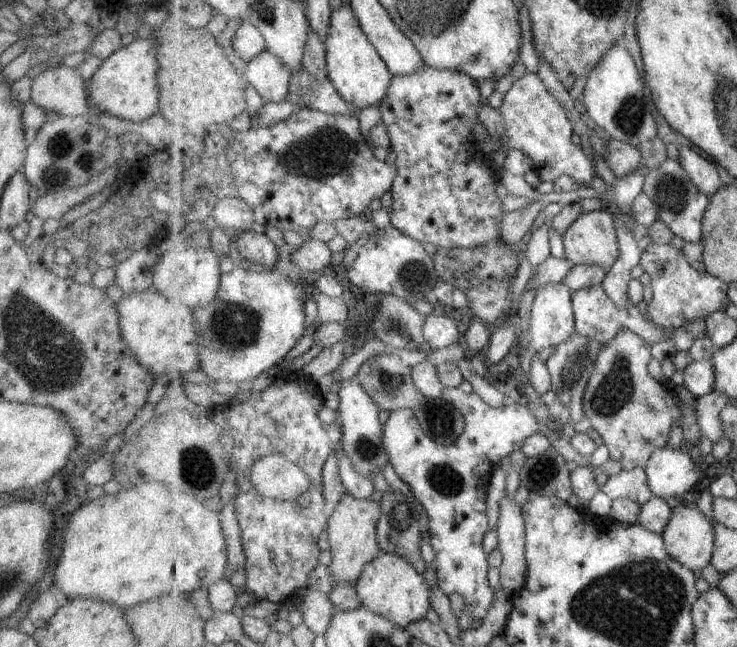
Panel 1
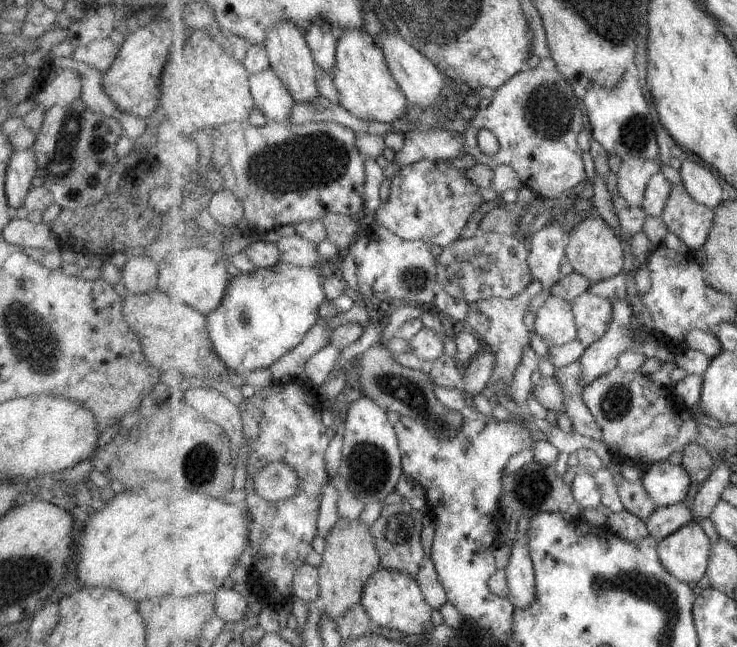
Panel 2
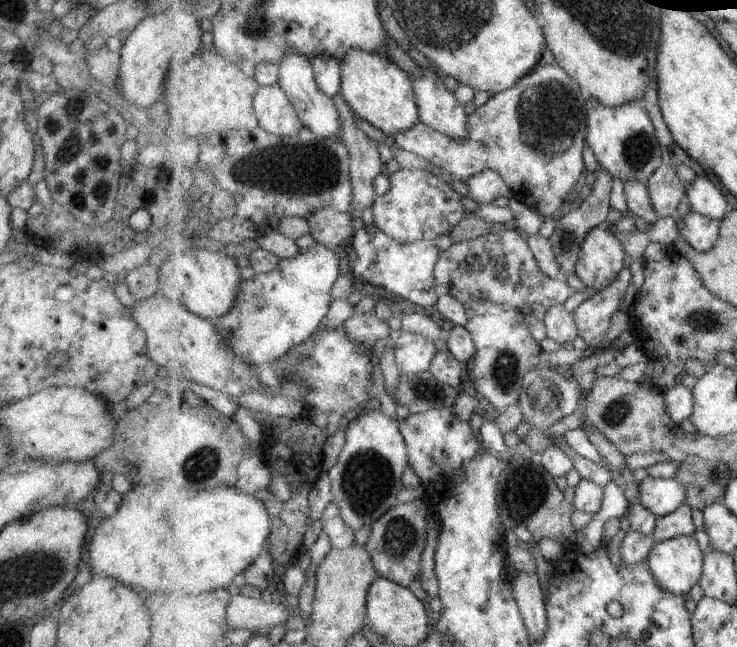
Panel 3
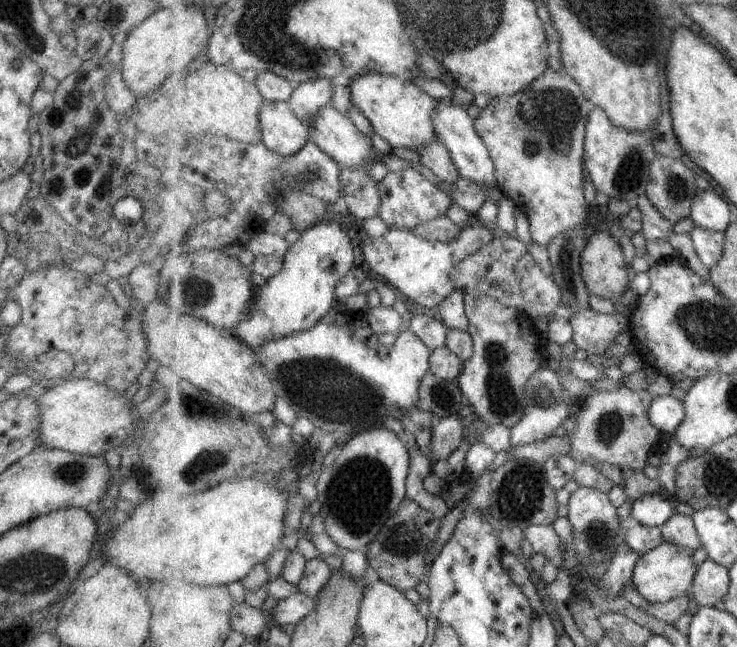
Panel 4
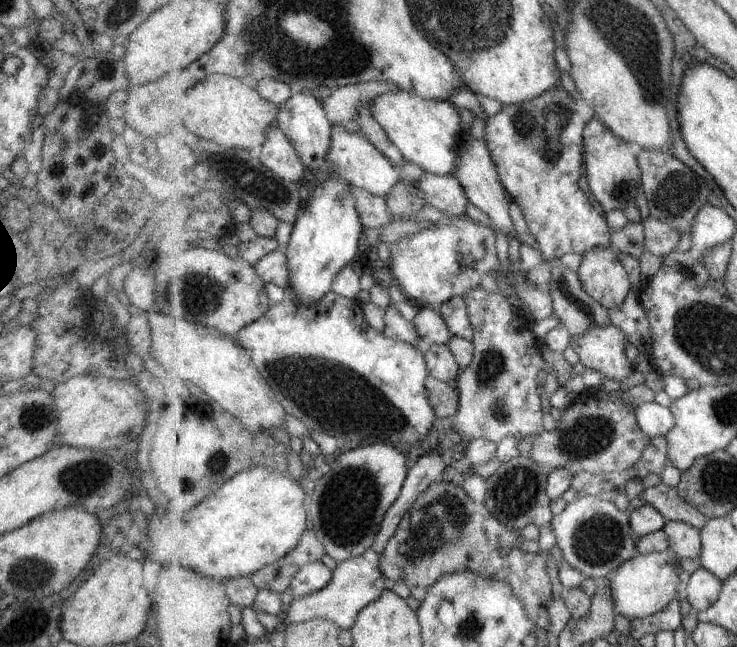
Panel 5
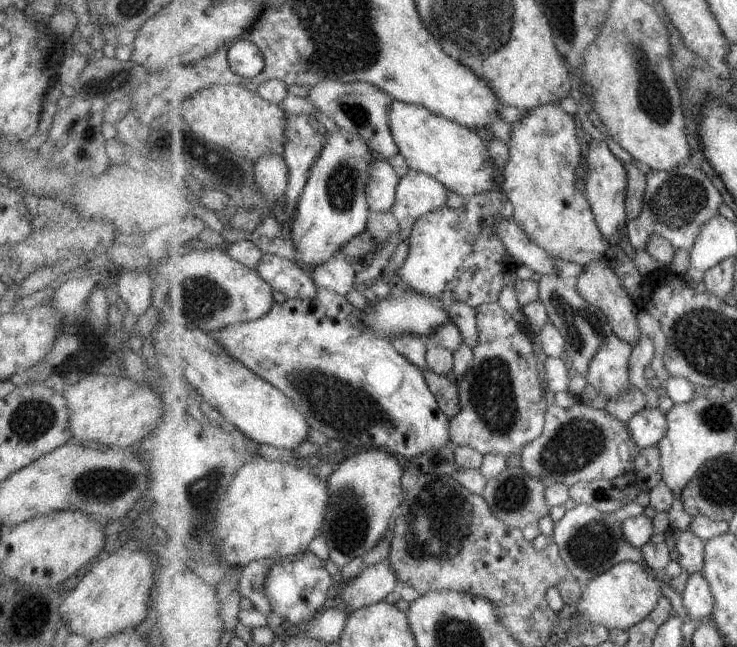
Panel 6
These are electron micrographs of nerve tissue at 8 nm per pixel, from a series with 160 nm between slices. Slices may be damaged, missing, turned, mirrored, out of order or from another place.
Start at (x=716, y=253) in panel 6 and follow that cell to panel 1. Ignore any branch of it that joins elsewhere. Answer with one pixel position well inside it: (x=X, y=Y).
(x=705, y=175)

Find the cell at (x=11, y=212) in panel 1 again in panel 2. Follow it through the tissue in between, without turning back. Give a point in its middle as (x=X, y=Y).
(x=22, y=167)

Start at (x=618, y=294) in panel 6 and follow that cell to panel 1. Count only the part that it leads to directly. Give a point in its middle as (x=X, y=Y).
(x=593, y=240)

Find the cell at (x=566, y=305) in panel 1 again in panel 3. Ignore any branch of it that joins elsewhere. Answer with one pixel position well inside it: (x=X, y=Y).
(x=562, y=327)

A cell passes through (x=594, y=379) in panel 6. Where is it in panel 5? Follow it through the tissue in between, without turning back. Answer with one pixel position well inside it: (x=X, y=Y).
(x=602, y=349)

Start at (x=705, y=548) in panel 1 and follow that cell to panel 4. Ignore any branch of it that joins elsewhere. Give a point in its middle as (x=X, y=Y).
(x=669, y=570)

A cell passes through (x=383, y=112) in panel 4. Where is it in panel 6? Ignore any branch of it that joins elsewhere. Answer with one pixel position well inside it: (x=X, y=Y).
(x=430, y=144)

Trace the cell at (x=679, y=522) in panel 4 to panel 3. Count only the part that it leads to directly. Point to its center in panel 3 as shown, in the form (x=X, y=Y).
(x=679, y=523)

